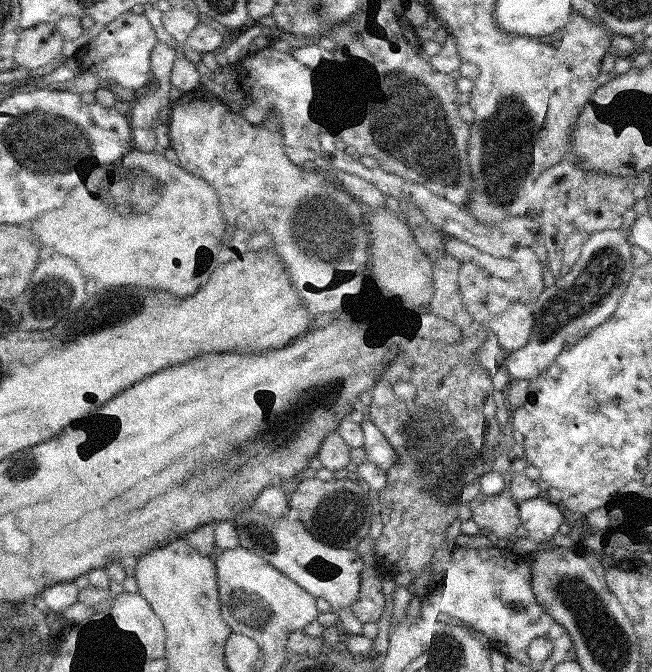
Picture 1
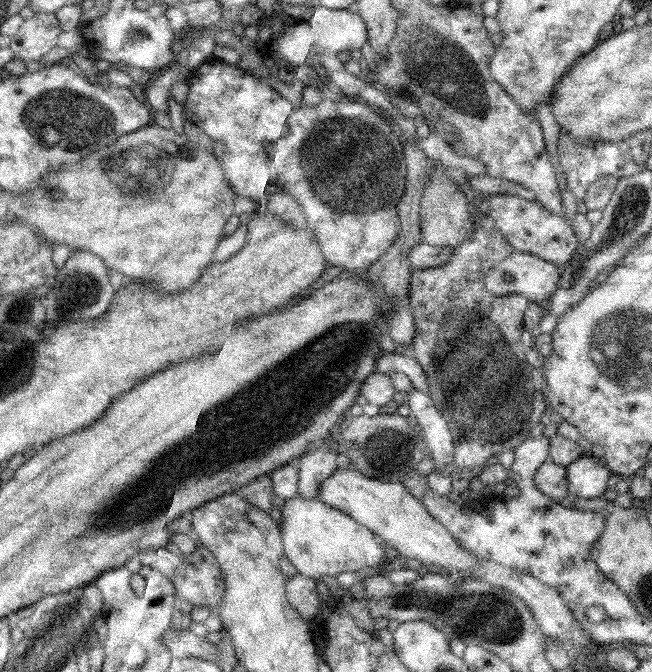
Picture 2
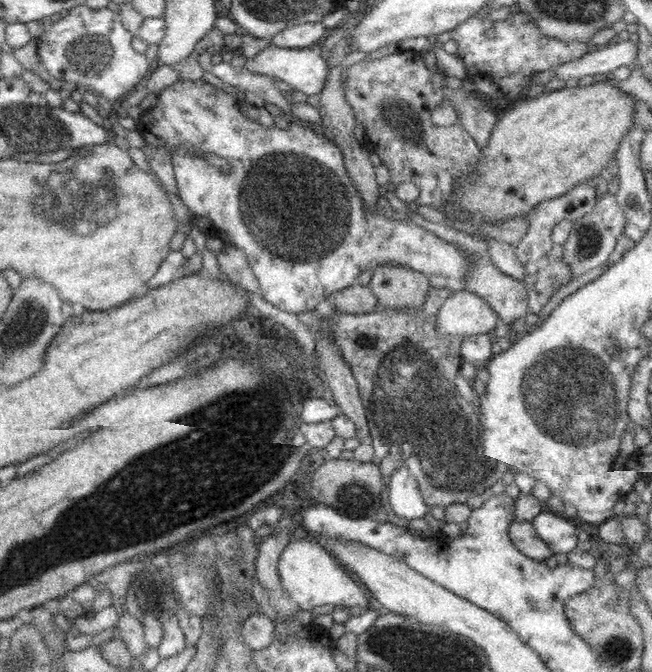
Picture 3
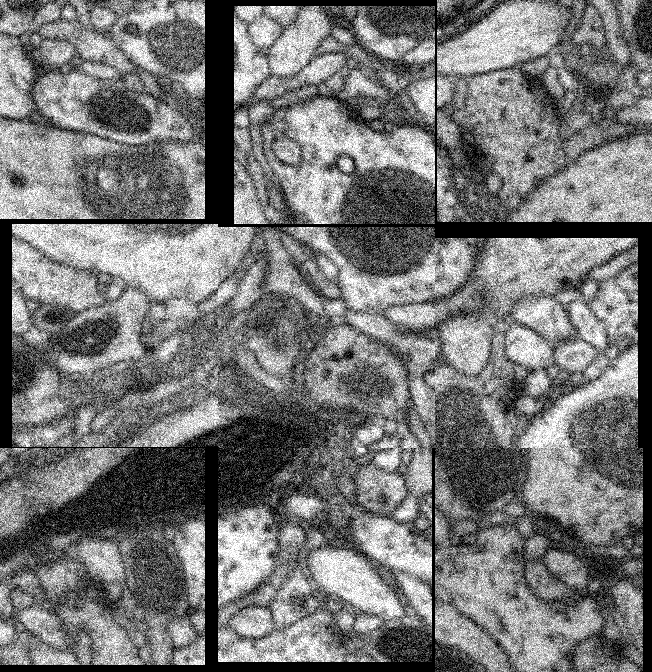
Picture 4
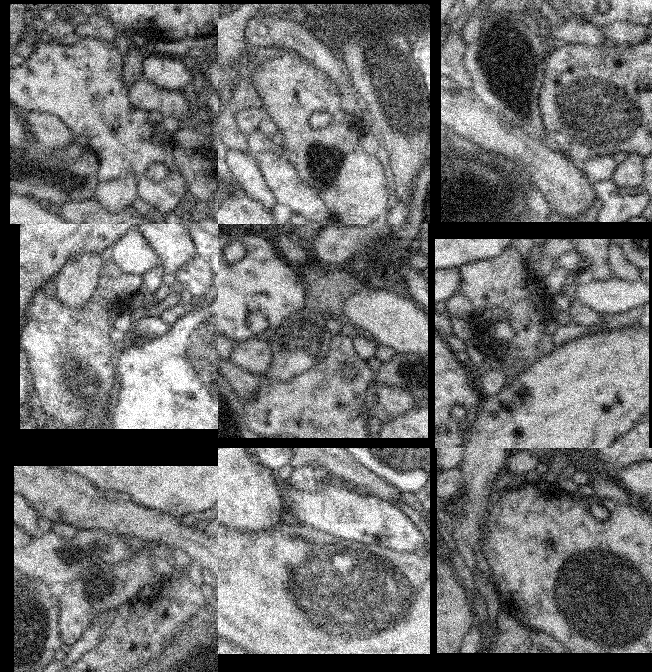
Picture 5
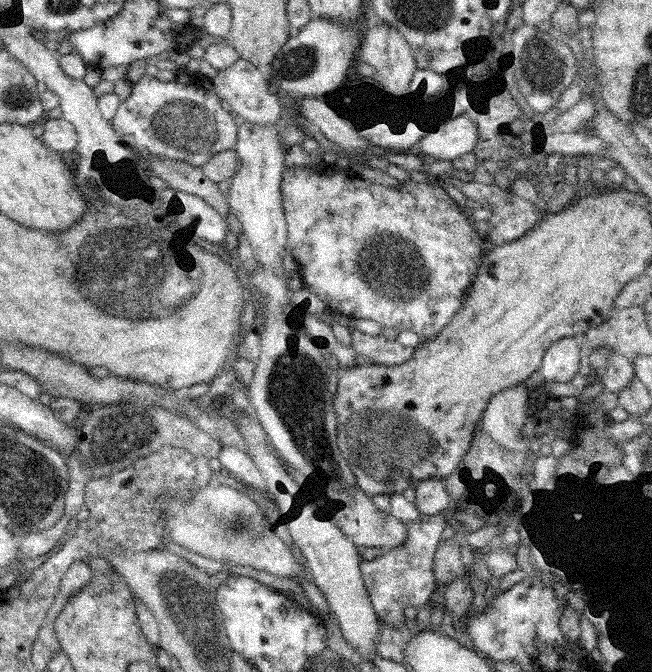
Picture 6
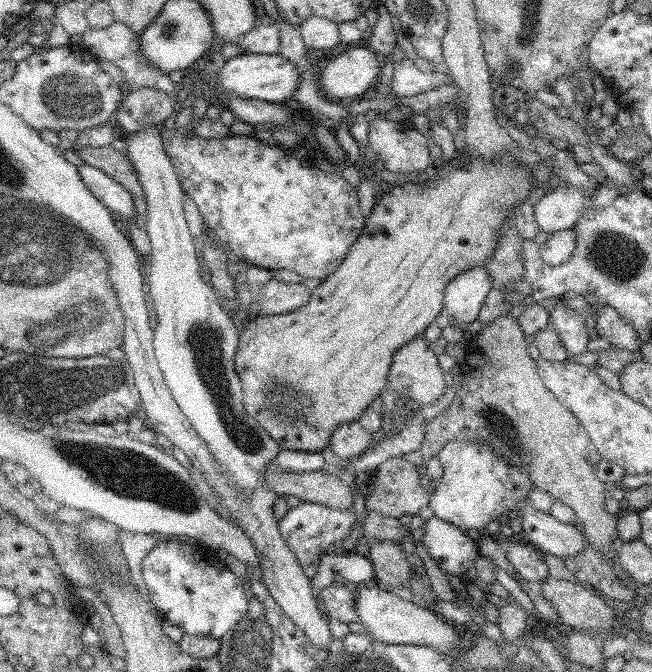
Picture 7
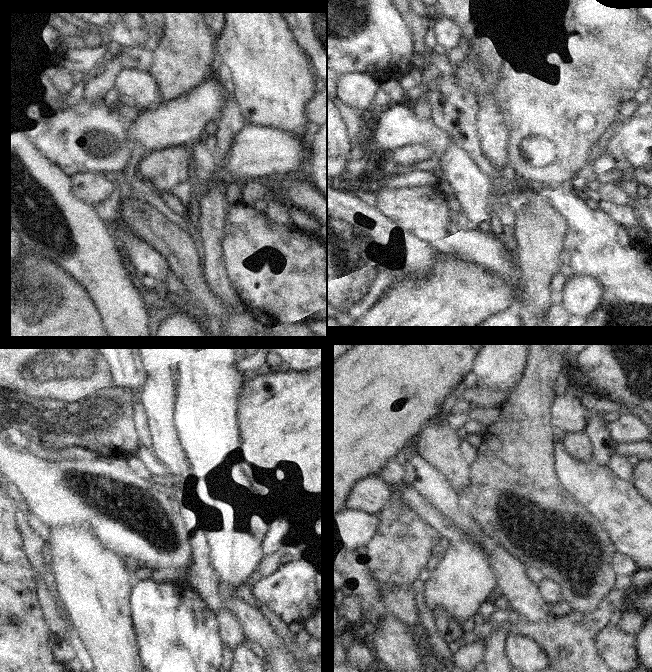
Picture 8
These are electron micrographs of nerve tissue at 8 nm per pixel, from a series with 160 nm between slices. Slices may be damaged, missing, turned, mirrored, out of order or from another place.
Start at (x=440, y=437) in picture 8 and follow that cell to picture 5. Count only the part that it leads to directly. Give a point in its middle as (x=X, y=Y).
(x=74, y=283)

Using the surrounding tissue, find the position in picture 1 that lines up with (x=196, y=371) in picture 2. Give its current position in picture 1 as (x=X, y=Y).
(x=163, y=402)

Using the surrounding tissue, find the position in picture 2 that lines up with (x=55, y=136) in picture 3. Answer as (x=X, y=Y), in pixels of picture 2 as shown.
(x=103, y=124)

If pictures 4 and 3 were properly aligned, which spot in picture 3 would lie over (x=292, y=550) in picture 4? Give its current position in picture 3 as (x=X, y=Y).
(x=276, y=559)

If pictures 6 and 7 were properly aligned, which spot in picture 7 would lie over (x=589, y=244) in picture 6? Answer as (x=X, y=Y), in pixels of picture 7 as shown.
(x=479, y=179)

